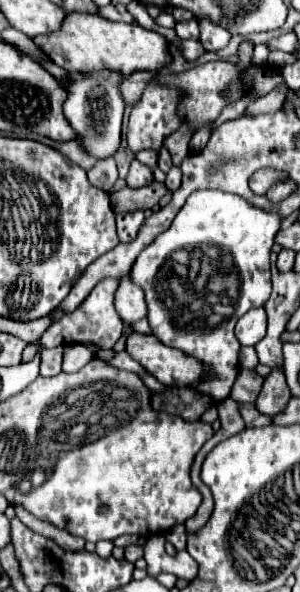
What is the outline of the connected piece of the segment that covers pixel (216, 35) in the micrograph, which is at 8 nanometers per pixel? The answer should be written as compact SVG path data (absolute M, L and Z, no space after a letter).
M206 18L202 20L202 26L200 26L200 42L202 42L202 46L204 46L206 52L220 52L222 48L228 46L230 38L232 36L230 36L230 32L226 28L214 26Z

